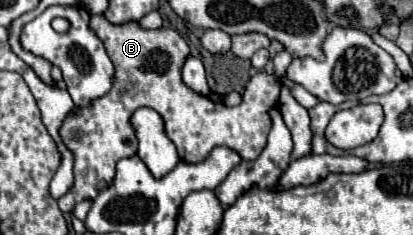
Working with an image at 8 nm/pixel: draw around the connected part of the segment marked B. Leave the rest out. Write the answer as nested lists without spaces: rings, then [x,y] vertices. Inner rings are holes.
[[[92,16],[90,30],[106,46],[114,64],[114,78],[110,92],[88,106],[70,112],[60,126],[60,138],[74,154],[74,184],[58,200],[60,206],[66,206],[68,214],[80,200],[94,200],[112,184],[118,160],[136,154],[138,140],[130,128],[130,116],[140,106],[156,108],[164,120],[166,135],[175,144],[178,156],[184,162],[202,162],[216,146],[232,148],[242,156],[242,160],[256,160],[260,156],[272,124],[270,110],[278,106],[280,98],[280,82],[274,74],[264,70],[256,72],[246,84],[242,104],[230,108],[194,92],[182,82],[180,70],[190,56],[190,48],[174,28],[144,30],[138,22],[116,26],[104,16]],[[76,122],[80,122],[80,140],[74,140],[72,136],[72,130],[78,126]]]

